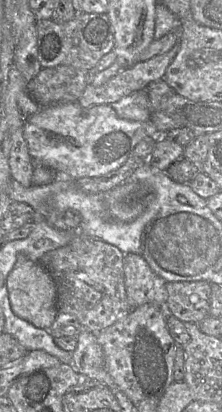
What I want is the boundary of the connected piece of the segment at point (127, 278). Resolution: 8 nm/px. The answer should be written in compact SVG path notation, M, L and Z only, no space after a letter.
M124 254L123 270L127 300L132 310L149 303L165 307L166 281L150 268L142 256Z

